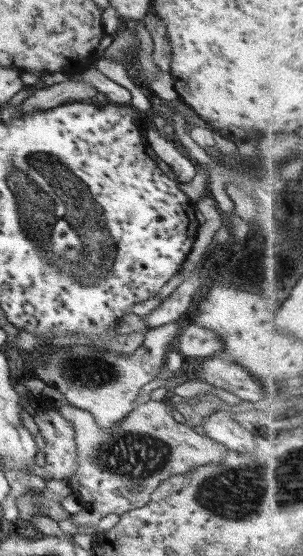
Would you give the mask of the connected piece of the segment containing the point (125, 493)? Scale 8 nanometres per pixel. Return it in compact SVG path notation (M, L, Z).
M170 397L158 401L144 399L138 401L121 422L106 429L96 425L97 421L88 410L60 404L57 411L72 422L77 449L77 470L67 479L68 485L86 511L96 511L103 517L107 514L121 516L149 503L160 482L170 476L223 460L227 448L191 424L175 421L172 409Z

